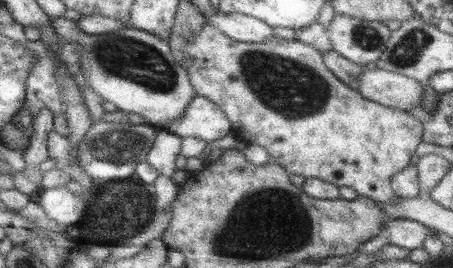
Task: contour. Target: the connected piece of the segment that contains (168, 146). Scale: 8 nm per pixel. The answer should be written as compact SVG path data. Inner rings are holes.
M162 128L156 132L156 142L152 146L147 162L163 176L172 178L176 174L177 159L182 155L183 136L172 134Z

